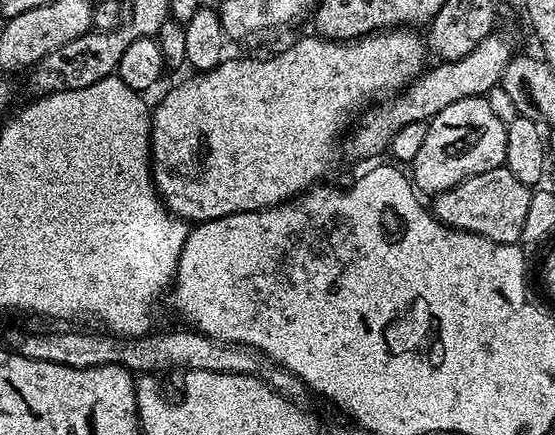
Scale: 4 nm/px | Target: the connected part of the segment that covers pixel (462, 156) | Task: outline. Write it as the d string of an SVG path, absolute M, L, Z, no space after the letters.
M486 96L457 99L457 103L449 103L449 107L445 107L445 111L441 111L427 122L425 143L421 143L421 151L417 151L417 159L410 162L409 165L409 176L420 194L438 195L449 191L457 183L461 183L473 175L504 168L507 126L504 119L499 118L498 111L487 100Z

